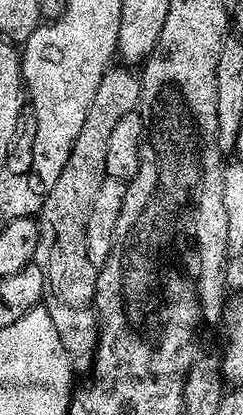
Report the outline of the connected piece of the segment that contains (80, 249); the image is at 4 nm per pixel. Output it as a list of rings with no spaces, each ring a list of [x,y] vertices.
[[[113,65],[106,70],[99,89],[95,89],[95,101],[91,101],[87,121],[83,121],[83,129],[79,129],[79,137],[75,137],[71,157],[67,157],[67,165],[63,165],[63,173],[59,173],[59,181],[55,181],[55,189],[47,193],[45,205],[39,212],[41,239],[35,263],[45,275],[43,306],[51,313],[59,341],[63,341],[63,349],[67,349],[67,357],[77,373],[92,368],[97,357],[99,330],[97,308],[93,305],[99,269],[91,265],[91,257],[87,257],[87,217],[99,194],[99,185],[107,178],[107,144],[111,132],[119,117],[137,111],[141,102],[140,78],[129,71],[132,70],[125,65]]]

